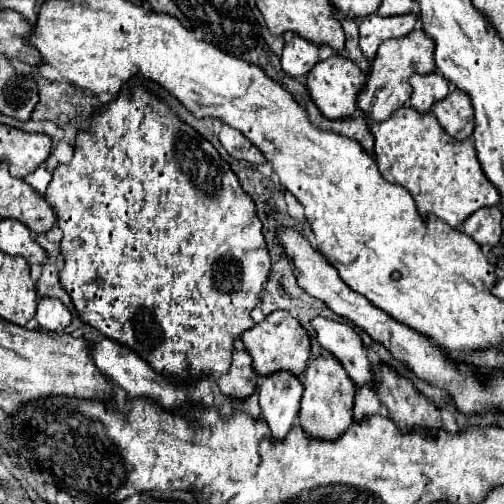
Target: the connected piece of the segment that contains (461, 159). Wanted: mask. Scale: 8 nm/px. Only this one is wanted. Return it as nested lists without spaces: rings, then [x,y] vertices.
[[[398,108],[388,120],[372,122],[370,130],[380,174],[412,194],[422,220],[428,220],[432,214],[450,228],[458,228],[470,214],[474,214],[474,210],[500,204],[498,190],[480,170],[472,140],[456,140],[448,136],[430,112],[420,114],[414,108]]]

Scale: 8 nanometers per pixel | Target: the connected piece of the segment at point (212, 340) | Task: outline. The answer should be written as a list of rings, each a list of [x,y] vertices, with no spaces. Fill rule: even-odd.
[[[132,86],[120,92],[118,98],[106,106],[106,110],[100,110],[94,116],[90,124],[90,132],[82,130],[76,136],[72,162],[60,164],[54,170],[52,182],[48,184],[44,198],[56,210],[58,226],[64,234],[60,242],[60,250],[64,254],[64,268],[60,270],[60,284],[70,294],[72,304],[84,324],[90,324],[98,332],[102,332],[106,338],[112,338],[128,346],[142,360],[146,360],[152,366],[152,370],[156,370],[162,376],[194,380],[194,378],[214,376],[214,374],[222,376],[228,372],[232,364],[234,342],[242,336],[242,332],[254,326],[250,312],[260,302],[260,290],[262,290],[262,284],[268,280],[272,264],[270,264],[270,256],[268,256],[266,242],[262,236],[262,224],[256,218],[256,208],[254,208],[252,198],[240,188],[236,174],[220,158],[220,154],[210,142],[206,142],[194,128],[180,122],[178,116],[154,94],[150,94],[142,86]]]

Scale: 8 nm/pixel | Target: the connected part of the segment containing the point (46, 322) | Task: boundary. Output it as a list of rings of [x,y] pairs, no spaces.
[[[42,298],[38,302],[38,310],[36,310],[34,318],[42,328],[58,330],[58,332],[62,332],[72,320],[68,308],[56,298]]]

